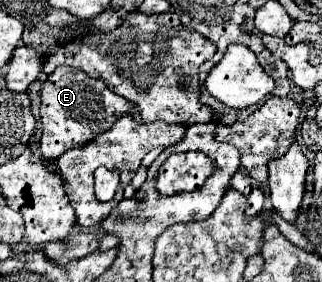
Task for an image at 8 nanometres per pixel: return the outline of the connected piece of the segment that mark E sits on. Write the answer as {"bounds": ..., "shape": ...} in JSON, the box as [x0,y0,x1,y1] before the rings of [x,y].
{"bounds":[41,65,143,161],"shape":[[[65,65],[57,67],[57,71],[49,75],[49,79],[41,89],[41,121],[43,121],[41,153],[43,157],[47,161],[53,161],[59,155],[63,155],[67,149],[91,143],[97,135],[109,131],[109,127],[113,127],[113,123],[125,113],[133,115],[137,123],[143,123],[137,111],[137,105],[115,95],[103,81],[89,77],[81,69],[73,69]]]}

